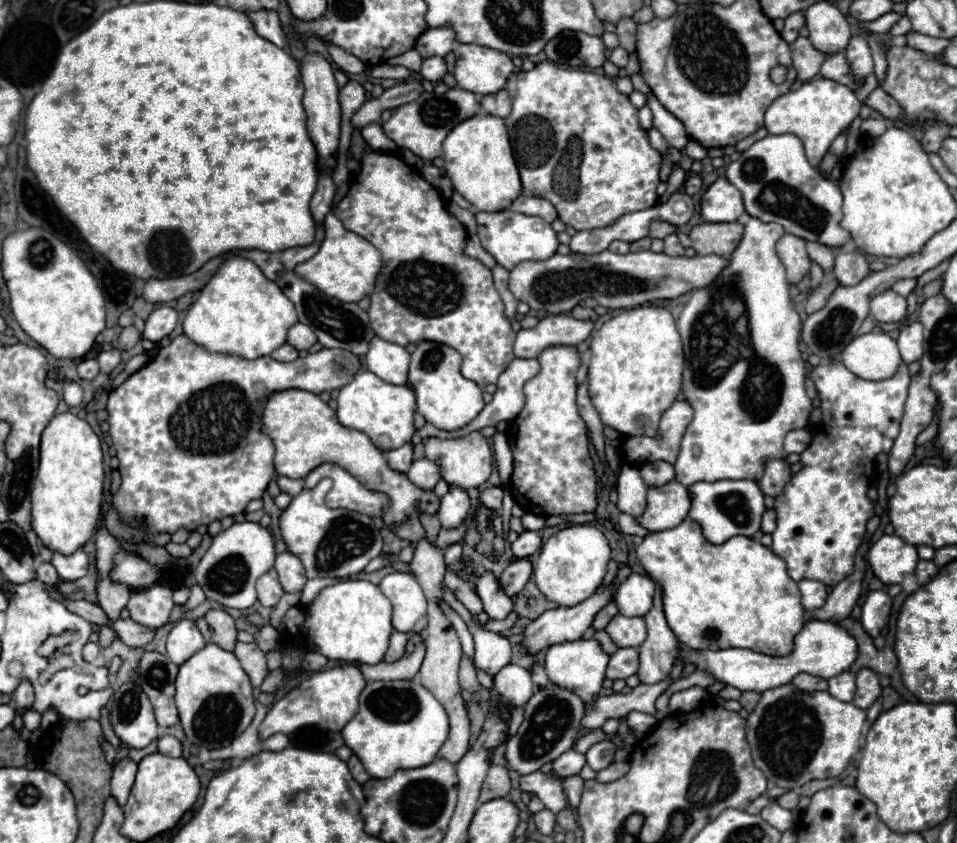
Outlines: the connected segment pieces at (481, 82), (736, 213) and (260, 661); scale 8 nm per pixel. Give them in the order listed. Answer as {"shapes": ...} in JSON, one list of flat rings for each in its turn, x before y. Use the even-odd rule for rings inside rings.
{"shapes":[[[455,42,453,54,457,58,453,76,459,88,479,96,499,92,513,72,511,56,493,48]],[[717,178,701,198,701,218,705,222,735,222,741,214,739,190,727,178]],[[237,642,237,646,235,646,235,656,237,656,237,660,241,662,243,670,249,674,253,688,259,688,261,682,265,680,265,676,269,674,269,670,267,670,267,660,265,660,265,654,261,652,261,648,259,648,255,642,251,642,251,644]]]}

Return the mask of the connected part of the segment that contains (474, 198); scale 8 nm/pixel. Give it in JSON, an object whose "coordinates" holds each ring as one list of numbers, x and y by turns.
{"coordinates":[[475,114,459,122,443,142,443,160,453,188,467,198,475,210,497,212,509,208,511,202,521,194,519,170,513,160,505,122,499,116]]}

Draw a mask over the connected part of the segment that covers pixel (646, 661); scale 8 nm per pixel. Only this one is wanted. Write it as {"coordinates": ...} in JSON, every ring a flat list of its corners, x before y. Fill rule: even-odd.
{"coordinates":[[655,592,653,608,645,616,647,624,647,638,639,646,639,682,641,684,657,684,665,680,673,668,673,660,679,652,679,642,675,634,667,626,663,616,663,602,661,592]]}

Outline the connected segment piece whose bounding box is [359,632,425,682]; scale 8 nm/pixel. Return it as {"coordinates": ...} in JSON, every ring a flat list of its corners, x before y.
{"coordinates":[[415,632,409,634,409,642,405,648,405,656,393,664,387,662,379,662,379,664,359,664,359,670,363,672,365,680,411,680,423,662,425,656,425,646,423,640,419,640,419,636,415,636]]}

